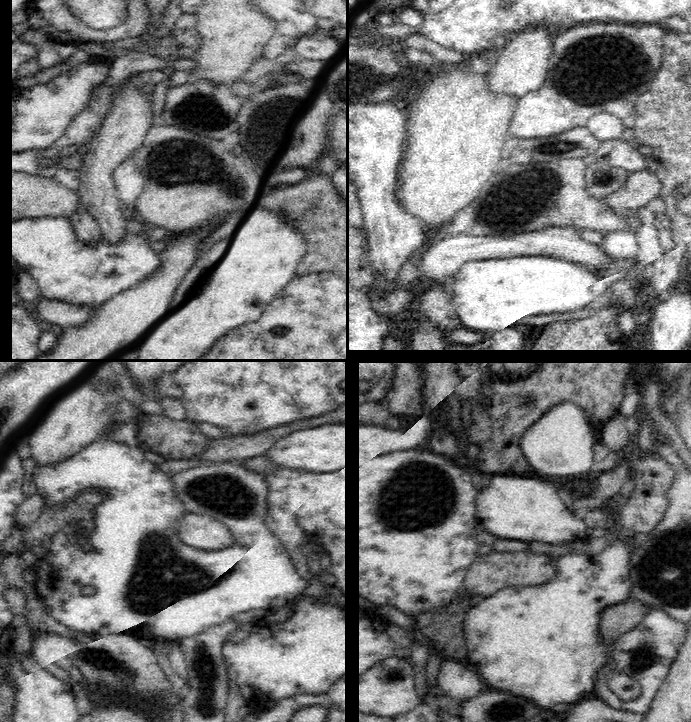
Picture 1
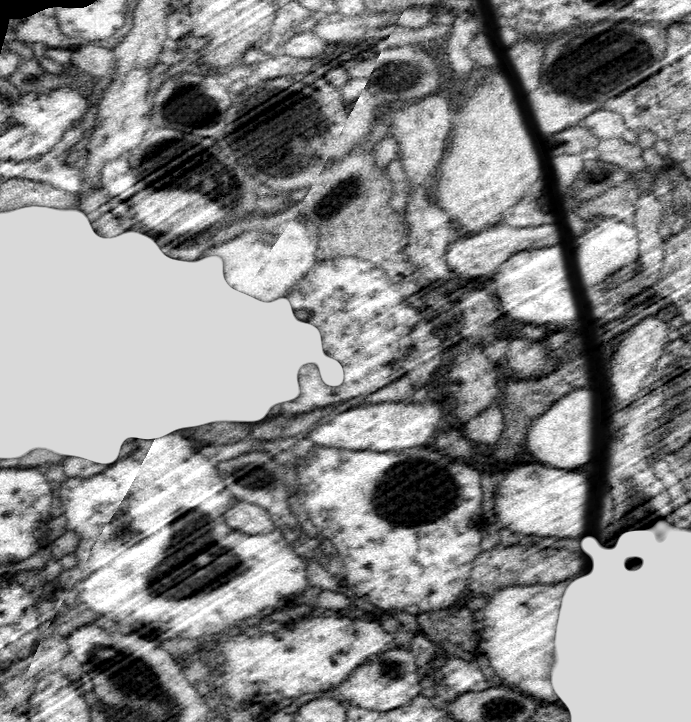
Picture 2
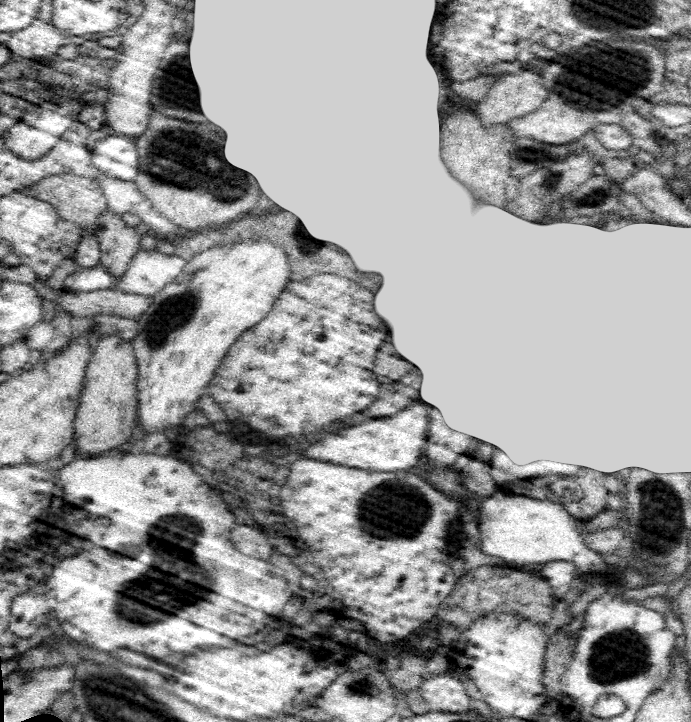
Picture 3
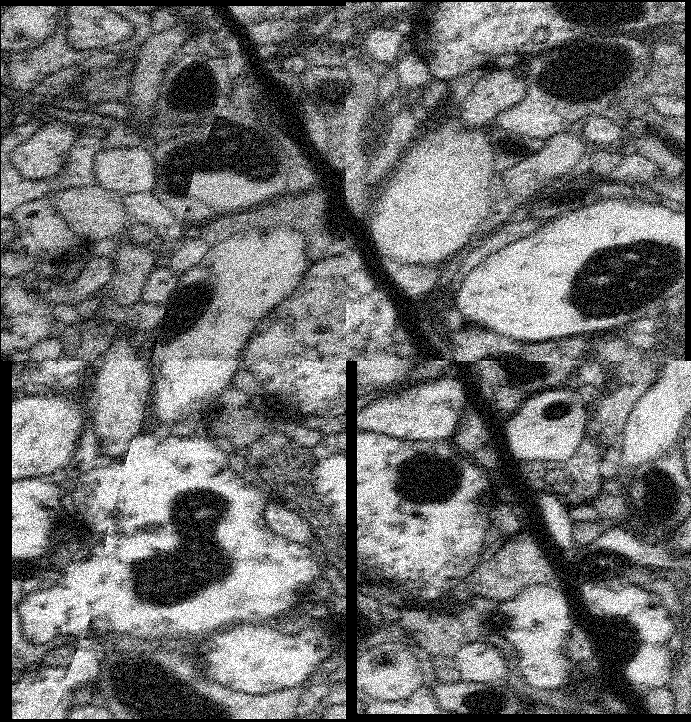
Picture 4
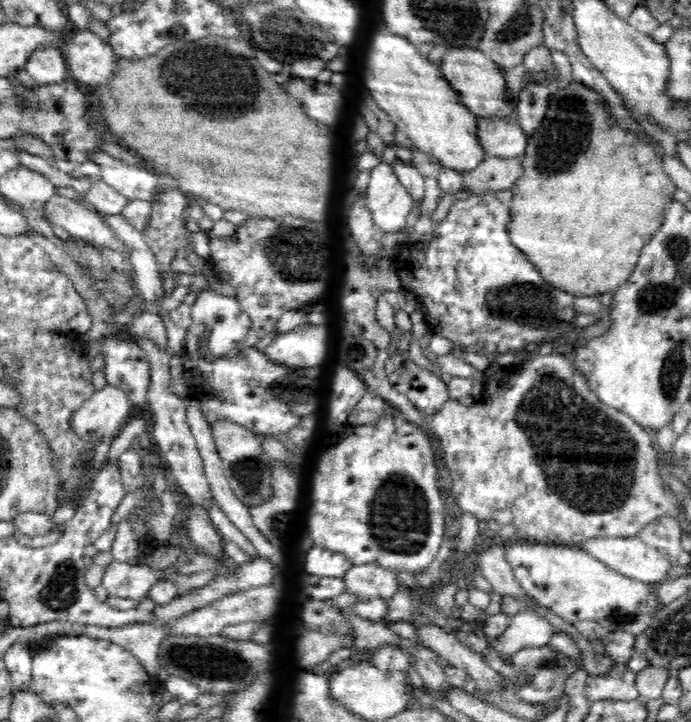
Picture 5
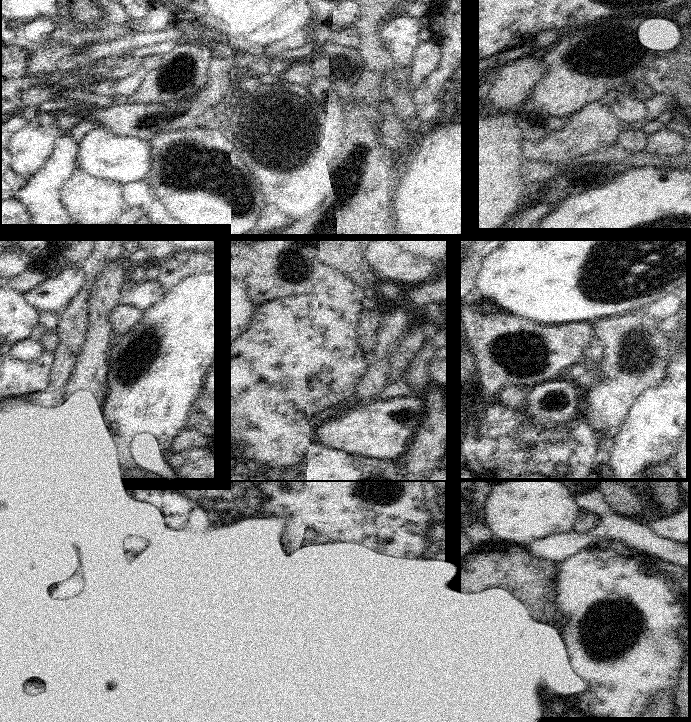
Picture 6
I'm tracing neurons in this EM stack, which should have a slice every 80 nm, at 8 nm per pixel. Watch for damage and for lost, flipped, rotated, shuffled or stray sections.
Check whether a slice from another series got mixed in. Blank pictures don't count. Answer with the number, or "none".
5

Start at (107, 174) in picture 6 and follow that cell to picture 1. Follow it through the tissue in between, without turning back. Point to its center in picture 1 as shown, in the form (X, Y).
(128, 179)

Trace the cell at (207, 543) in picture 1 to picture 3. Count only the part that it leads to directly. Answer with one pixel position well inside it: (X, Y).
(247, 540)

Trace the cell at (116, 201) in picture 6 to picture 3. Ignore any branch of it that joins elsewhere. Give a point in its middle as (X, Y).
(80, 200)

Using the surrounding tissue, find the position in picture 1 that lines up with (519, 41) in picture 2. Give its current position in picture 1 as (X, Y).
(518, 41)

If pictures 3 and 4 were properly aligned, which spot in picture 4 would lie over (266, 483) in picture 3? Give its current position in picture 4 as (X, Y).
(296, 457)

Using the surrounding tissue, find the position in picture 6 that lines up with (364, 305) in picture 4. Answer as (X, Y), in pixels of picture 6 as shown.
(326, 314)

